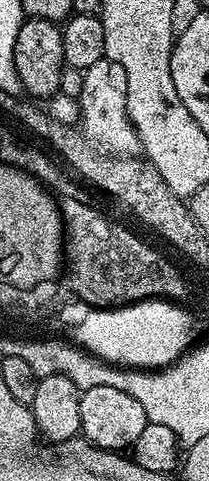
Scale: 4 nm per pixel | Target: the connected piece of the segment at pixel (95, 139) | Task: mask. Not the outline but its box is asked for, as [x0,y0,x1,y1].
[79,57,142,156]

